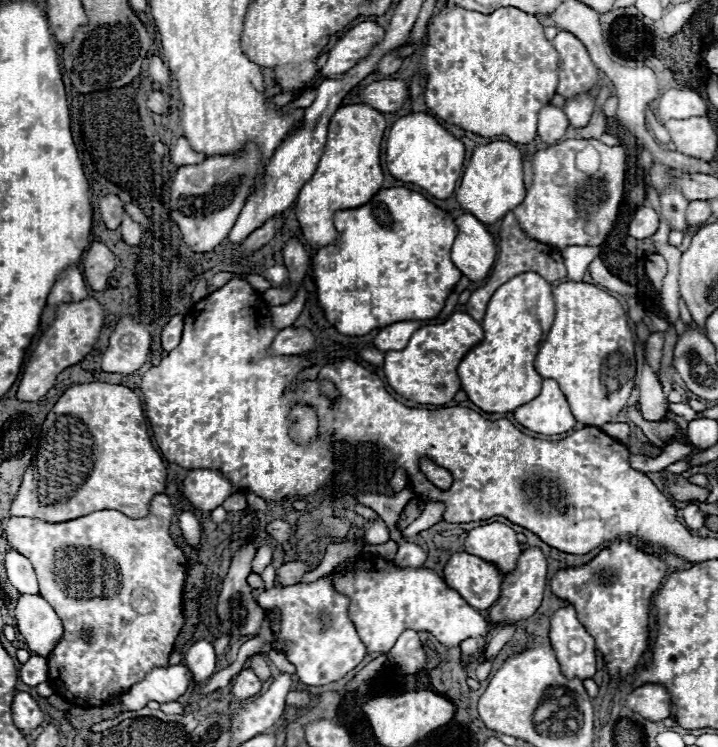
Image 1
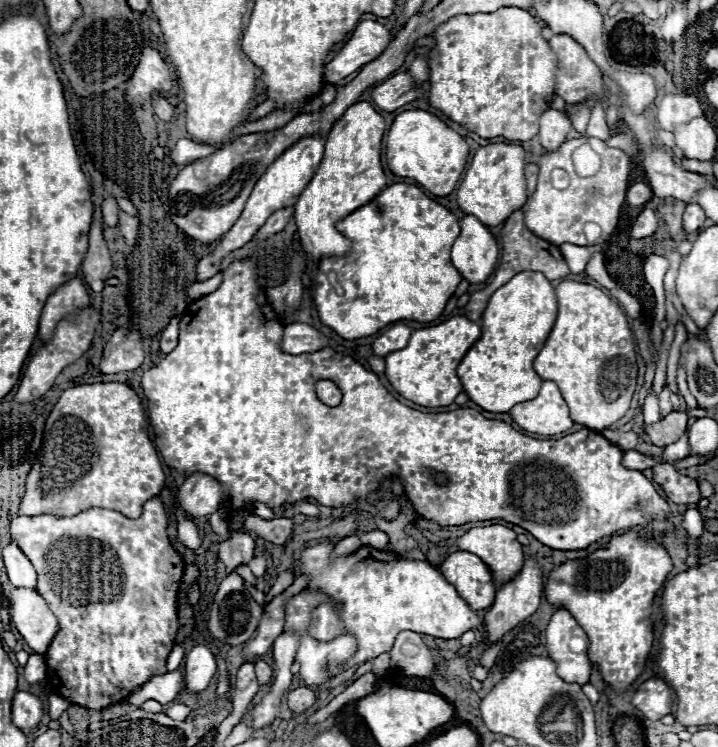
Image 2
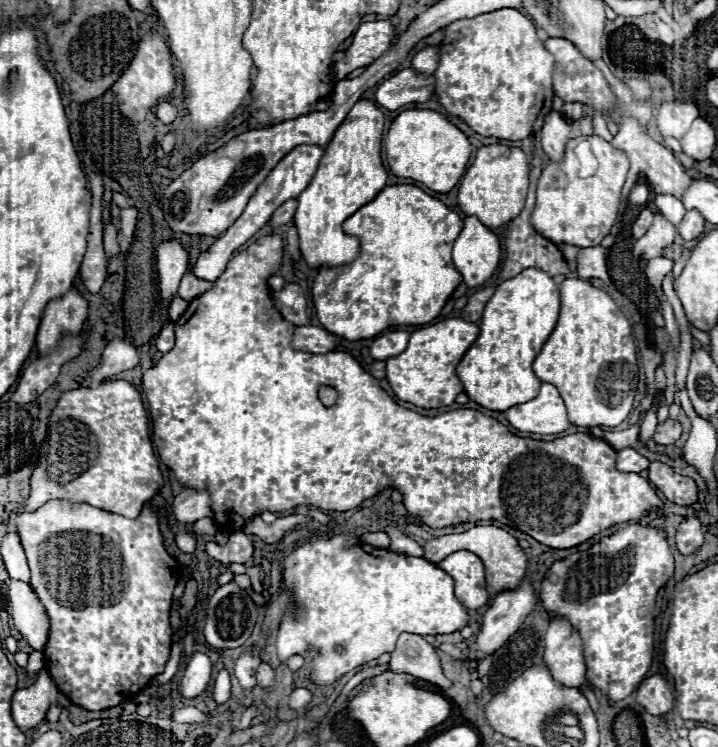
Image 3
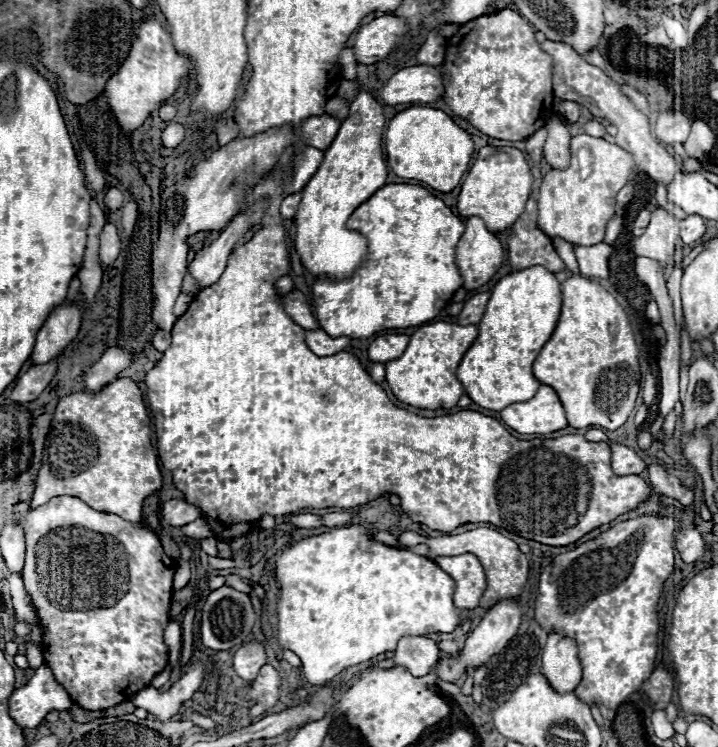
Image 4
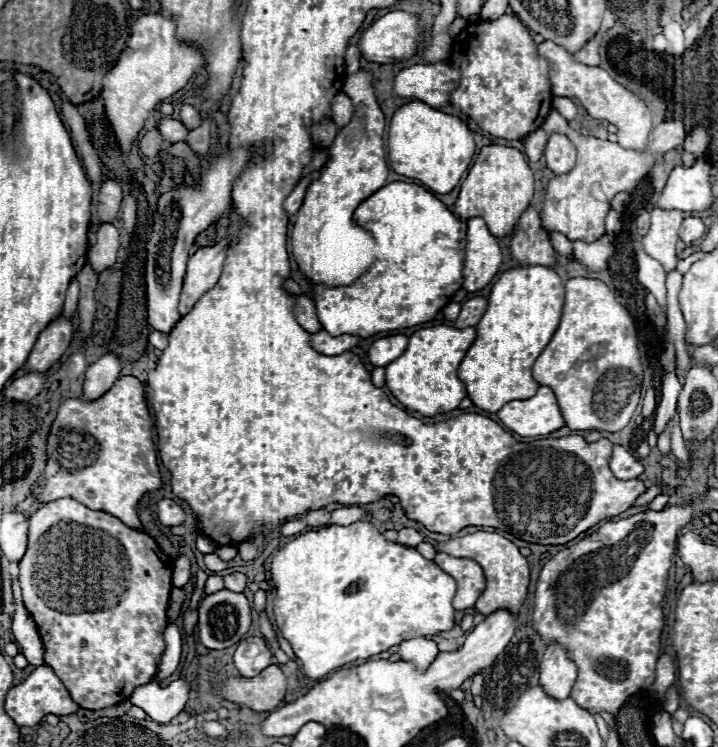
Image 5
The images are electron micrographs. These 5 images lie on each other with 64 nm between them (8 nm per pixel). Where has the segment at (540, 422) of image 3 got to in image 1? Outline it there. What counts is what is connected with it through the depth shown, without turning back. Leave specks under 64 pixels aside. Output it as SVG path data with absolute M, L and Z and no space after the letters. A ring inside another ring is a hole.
M552 378L544 380L540 396L514 410L514 418L524 428L546 436L562 434L576 426L576 418L570 412L566 396Z

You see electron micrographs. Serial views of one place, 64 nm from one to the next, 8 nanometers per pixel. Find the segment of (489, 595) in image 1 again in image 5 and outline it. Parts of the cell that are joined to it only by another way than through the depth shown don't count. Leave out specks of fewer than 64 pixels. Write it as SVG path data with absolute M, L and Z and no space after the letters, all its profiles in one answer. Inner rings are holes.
M438 552L434 562L444 572L448 572L458 584L452 606L456 610L474 608L476 600L480 598L480 594L484 592L484 586L486 586L480 564L476 560L472 560L472 558L454 558L454 556L448 556L444 552Z

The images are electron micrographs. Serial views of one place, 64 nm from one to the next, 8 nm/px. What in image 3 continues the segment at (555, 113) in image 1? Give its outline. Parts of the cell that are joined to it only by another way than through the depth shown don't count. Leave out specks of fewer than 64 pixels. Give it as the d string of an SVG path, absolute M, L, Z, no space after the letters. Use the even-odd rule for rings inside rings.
M550 112L544 118L544 126L542 126L542 148L546 152L546 156L550 160L560 160L564 154L564 146L570 140L570 122L566 120L564 114L560 112Z

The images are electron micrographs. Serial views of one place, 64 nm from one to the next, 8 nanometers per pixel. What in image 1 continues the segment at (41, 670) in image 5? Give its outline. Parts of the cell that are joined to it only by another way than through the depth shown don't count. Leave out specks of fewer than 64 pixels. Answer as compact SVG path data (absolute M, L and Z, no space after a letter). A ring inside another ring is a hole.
M16 692L12 702L12 716L14 716L14 724L20 730L34 730L44 720L38 702L28 692Z

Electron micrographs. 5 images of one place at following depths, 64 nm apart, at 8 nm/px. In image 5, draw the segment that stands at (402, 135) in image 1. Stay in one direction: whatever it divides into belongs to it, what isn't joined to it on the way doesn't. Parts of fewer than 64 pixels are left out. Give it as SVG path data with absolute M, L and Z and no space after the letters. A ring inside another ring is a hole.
M424 102L404 104L392 116L388 132L392 170L402 176L416 178L440 194L446 194L458 186L462 174L468 170L474 150L476 144L472 132L460 118L440 112Z

